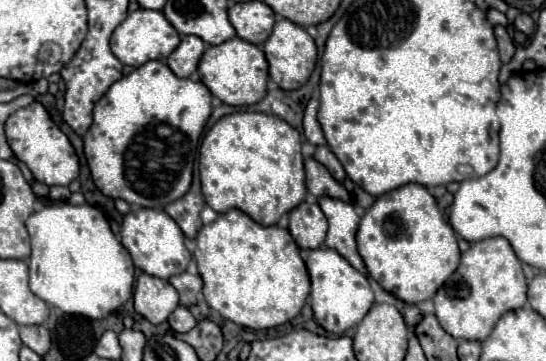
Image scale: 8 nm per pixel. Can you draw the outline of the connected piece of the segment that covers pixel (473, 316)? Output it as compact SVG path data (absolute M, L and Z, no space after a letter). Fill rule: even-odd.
M491 237L477 243L461 255L457 271L435 293L435 315L441 327L455 339L485 341L493 331L497 319L505 311L523 307L527 301L527 283L521 269L521 261L503 237Z

